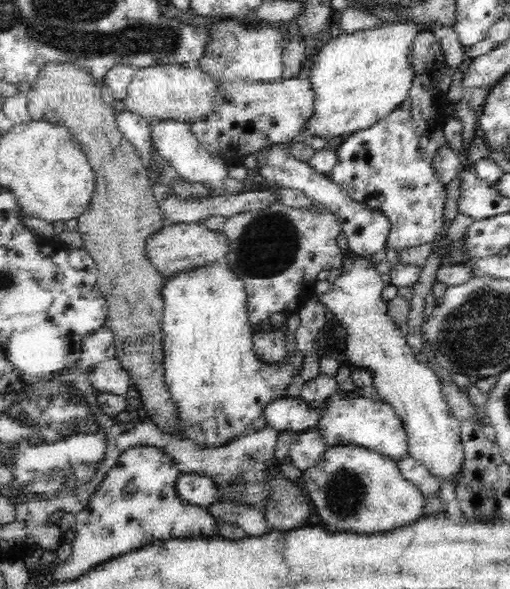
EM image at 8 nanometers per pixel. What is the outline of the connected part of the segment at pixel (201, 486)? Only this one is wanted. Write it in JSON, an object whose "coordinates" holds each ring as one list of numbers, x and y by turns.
{"coordinates":[[181,472,175,483,175,491,179,497,183,498,183,501,204,508,218,501,218,488,207,476]]}

